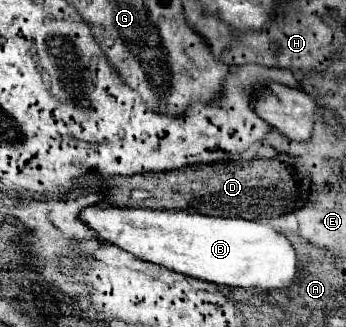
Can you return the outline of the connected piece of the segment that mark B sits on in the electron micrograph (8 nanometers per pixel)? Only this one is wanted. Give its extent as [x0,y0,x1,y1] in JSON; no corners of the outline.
[81,206,297,288]

